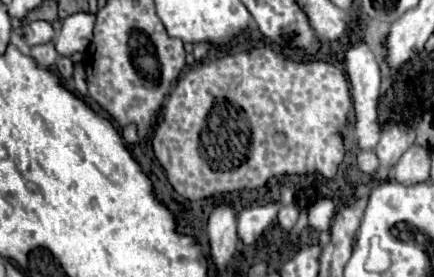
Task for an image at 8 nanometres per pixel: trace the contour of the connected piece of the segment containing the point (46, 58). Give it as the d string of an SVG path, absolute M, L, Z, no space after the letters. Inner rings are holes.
M48 41L48 43L44 43L44 45L32 47L30 57L34 57L36 63L42 65L42 67L52 67L54 61L56 61L56 57L58 57L58 51L56 51L56 47L54 47L54 41Z

